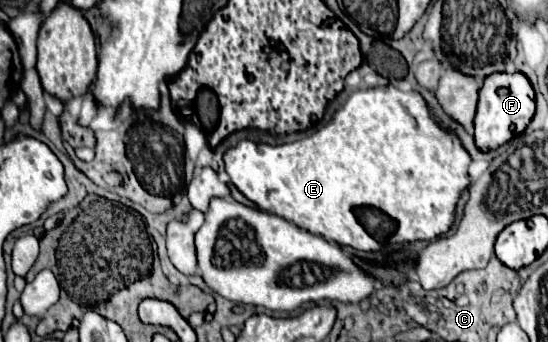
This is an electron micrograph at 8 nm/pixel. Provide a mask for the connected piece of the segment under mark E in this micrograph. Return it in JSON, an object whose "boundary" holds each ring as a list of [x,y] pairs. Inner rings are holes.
{"boundary":[[[378,86],[378,88],[366,88],[366,90],[354,92],[346,100],[342,110],[336,112],[336,116],[332,118],[330,124],[322,125],[319,122],[309,135],[302,138],[302,140],[298,140],[298,142],[284,144],[284,146],[268,146],[268,144],[254,144],[254,142],[242,140],[236,148],[230,148],[224,154],[224,162],[226,162],[226,172],[228,172],[230,180],[232,180],[232,184],[248,200],[258,204],[260,208],[268,210],[270,214],[282,216],[284,220],[296,224],[298,228],[308,230],[312,234],[318,234],[318,236],[322,236],[326,240],[334,240],[334,242],[338,242],[342,246],[352,246],[356,250],[366,250],[366,252],[378,252],[386,244],[408,244],[408,242],[416,242],[416,240],[434,240],[434,238],[446,234],[450,230],[450,226],[454,224],[458,198],[470,184],[470,176],[468,176],[470,154],[462,146],[462,142],[456,136],[456,132],[442,128],[434,120],[432,112],[430,112],[430,106],[422,98],[422,94],[418,94],[418,92],[402,92],[396,86]]]}

